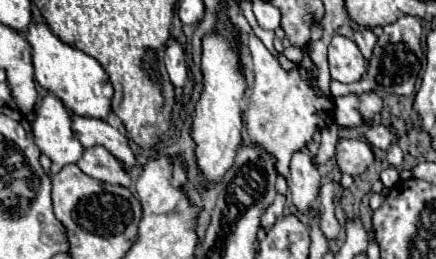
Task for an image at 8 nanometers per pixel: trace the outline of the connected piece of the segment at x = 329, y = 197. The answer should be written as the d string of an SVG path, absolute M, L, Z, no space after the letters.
M326 182L322 188L320 188L320 210L322 210L322 216L320 216L320 230L322 234L332 240L336 238L338 230L340 230L340 224L336 220L335 216L335 186L334 183Z

